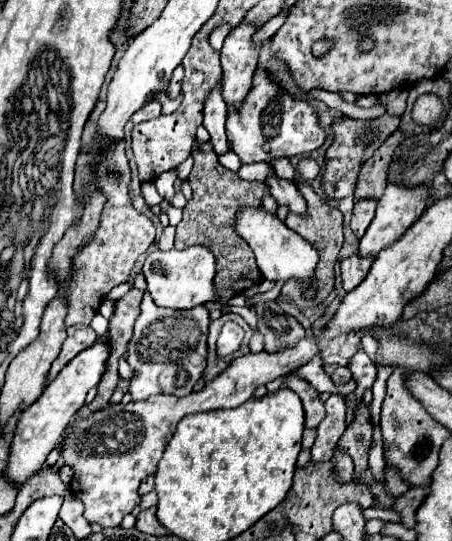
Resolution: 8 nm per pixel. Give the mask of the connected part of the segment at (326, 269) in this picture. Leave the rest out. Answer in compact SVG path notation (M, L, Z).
M298 182L298 190L304 194L306 202L308 202L308 214L306 216L296 216L296 214L288 214L288 218L284 220L288 228L292 228L294 232L298 232L304 240L308 240L320 254L320 262L318 262L318 268L316 268L316 298L314 302L316 304L322 304L328 294L334 290L334 266L336 266L336 260L338 260L338 252L340 252L340 246L342 246L342 240L344 240L344 234L342 234L342 212L338 208L332 208L326 200L322 200L322 196L318 196L318 192L308 184L308 182Z

